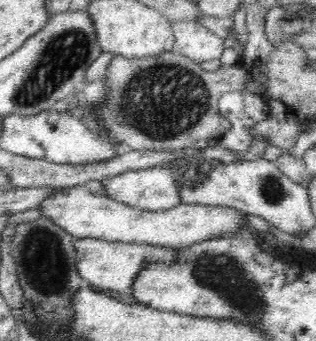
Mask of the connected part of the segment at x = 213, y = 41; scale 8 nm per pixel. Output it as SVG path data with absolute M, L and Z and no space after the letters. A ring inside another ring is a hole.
M196 22L174 25L175 51L195 63L219 59L224 52L223 42L207 28Z

